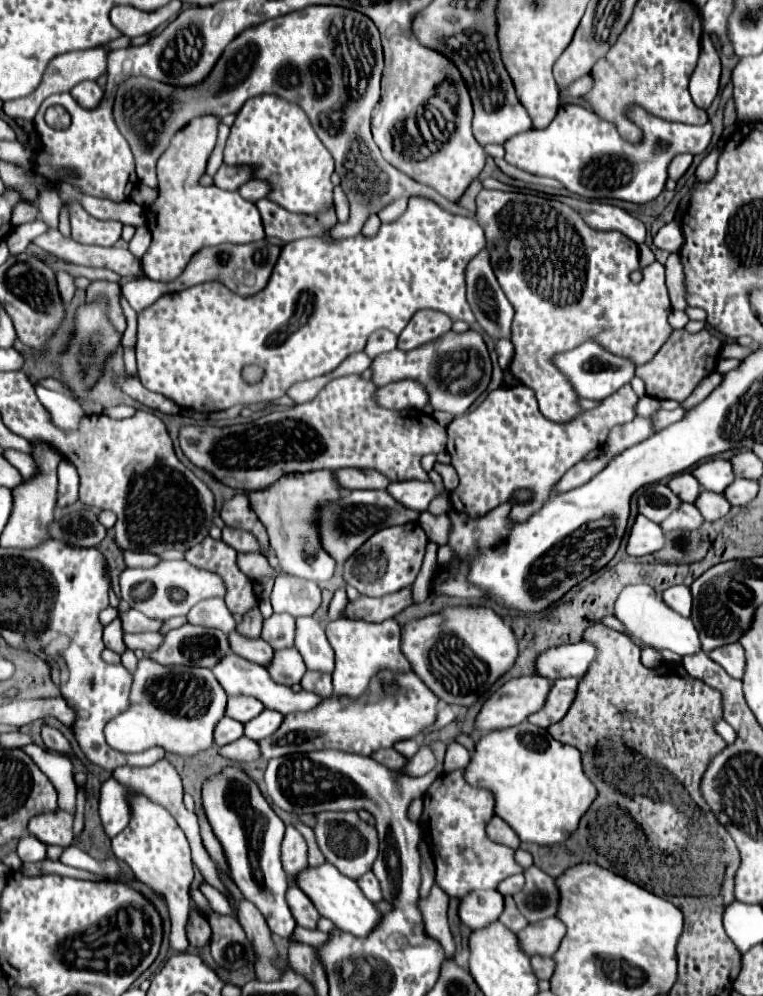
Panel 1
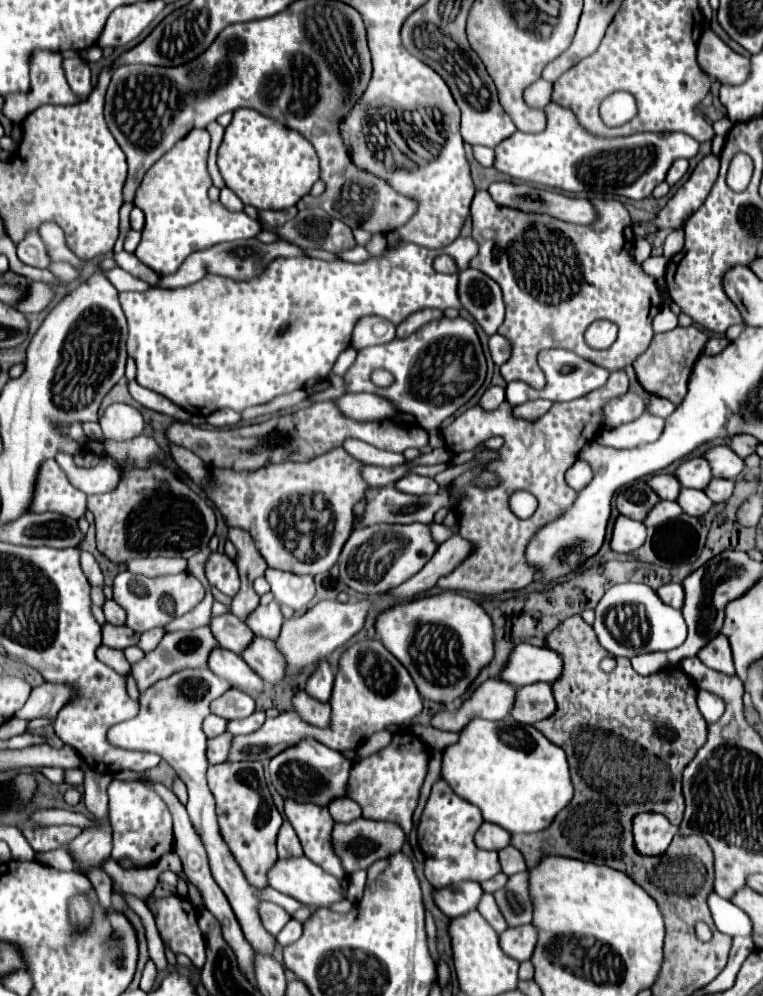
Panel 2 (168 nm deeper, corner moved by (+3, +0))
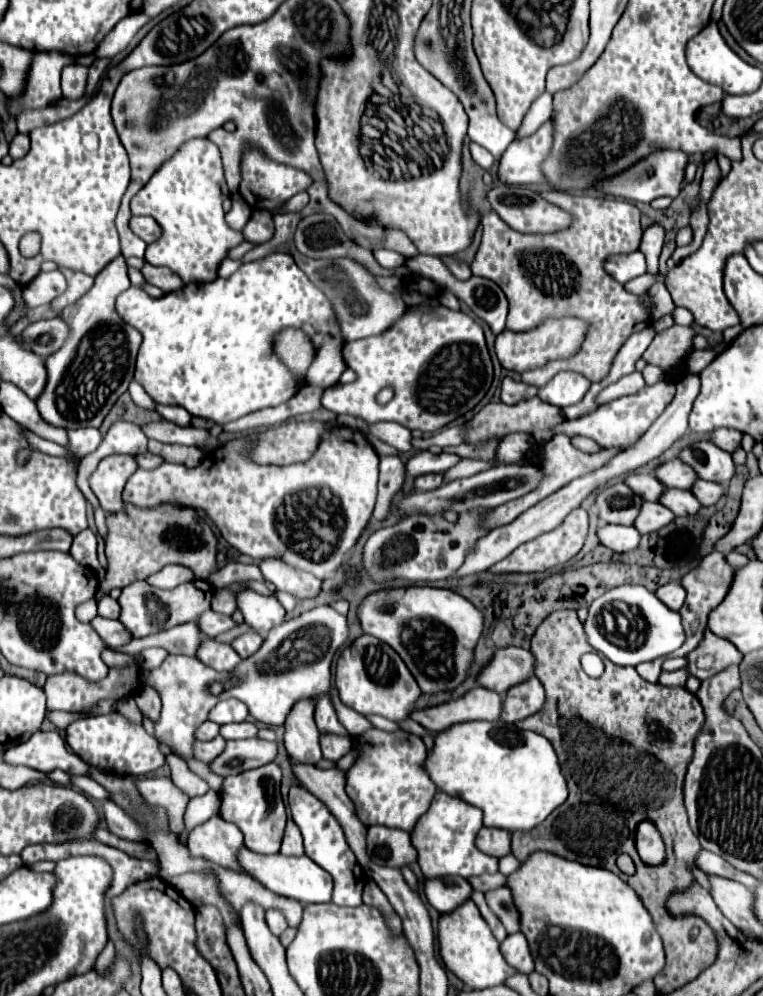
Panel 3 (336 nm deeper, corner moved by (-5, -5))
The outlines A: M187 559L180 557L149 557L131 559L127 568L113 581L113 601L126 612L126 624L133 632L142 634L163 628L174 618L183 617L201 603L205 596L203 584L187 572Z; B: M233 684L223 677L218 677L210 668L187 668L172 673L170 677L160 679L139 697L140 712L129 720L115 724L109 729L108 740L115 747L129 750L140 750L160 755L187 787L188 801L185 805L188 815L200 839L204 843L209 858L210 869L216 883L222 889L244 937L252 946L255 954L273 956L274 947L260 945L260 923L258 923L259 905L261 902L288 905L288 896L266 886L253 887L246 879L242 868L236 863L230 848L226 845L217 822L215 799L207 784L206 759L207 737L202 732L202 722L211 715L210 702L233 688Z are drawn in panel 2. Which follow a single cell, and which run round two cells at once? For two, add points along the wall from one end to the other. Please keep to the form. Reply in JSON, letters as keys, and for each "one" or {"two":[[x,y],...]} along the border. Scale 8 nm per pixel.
{"A":{"two":[[126,569],[135,574],[143,574],[150,577],[186,571]]},"B":"one"}

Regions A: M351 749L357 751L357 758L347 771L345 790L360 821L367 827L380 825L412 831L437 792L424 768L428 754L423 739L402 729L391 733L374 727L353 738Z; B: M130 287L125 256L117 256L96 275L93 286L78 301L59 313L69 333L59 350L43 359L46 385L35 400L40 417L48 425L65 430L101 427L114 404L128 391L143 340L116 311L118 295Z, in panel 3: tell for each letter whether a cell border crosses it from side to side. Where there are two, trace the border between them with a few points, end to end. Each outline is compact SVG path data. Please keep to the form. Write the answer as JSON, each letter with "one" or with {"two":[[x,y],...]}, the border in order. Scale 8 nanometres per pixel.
{"A":"one","B":"one"}

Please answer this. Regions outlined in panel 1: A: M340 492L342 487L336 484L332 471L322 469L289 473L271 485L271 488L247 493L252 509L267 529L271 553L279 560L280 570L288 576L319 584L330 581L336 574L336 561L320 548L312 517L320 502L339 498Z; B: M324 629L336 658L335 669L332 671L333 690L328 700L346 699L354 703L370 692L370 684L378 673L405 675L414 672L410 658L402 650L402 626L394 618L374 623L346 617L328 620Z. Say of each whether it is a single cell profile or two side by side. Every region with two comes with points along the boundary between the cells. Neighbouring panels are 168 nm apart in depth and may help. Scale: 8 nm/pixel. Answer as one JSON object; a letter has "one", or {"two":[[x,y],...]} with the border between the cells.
{"A":"one","B":"one"}

